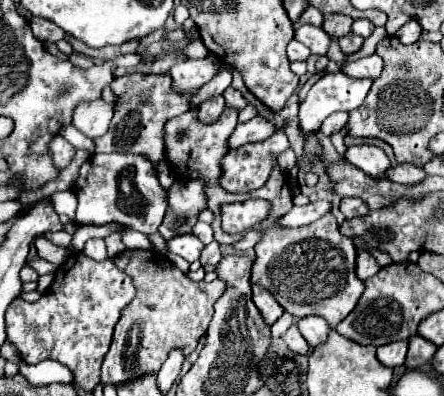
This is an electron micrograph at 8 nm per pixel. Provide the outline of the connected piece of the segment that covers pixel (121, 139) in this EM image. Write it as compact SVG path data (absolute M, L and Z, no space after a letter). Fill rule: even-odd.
M140 73L126 74L126 76L114 78L110 88L122 100L118 100L114 106L114 116L112 116L108 132L100 136L98 140L94 140L96 152L144 154L154 164L158 164L158 160L162 158L162 150L164 150L164 124L170 118L188 110L188 102L192 94L184 94L184 96L174 94L170 90L168 74L160 74L160 76ZM156 118L158 118L158 126L156 126Z

